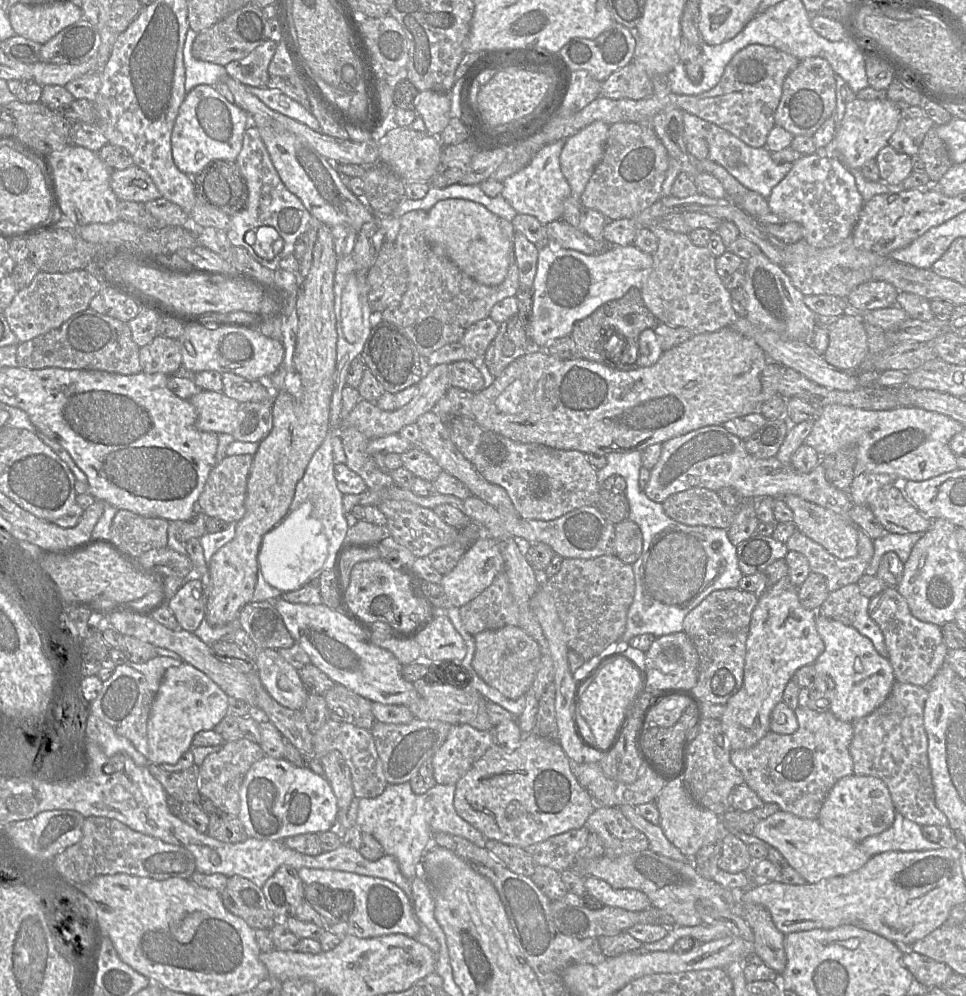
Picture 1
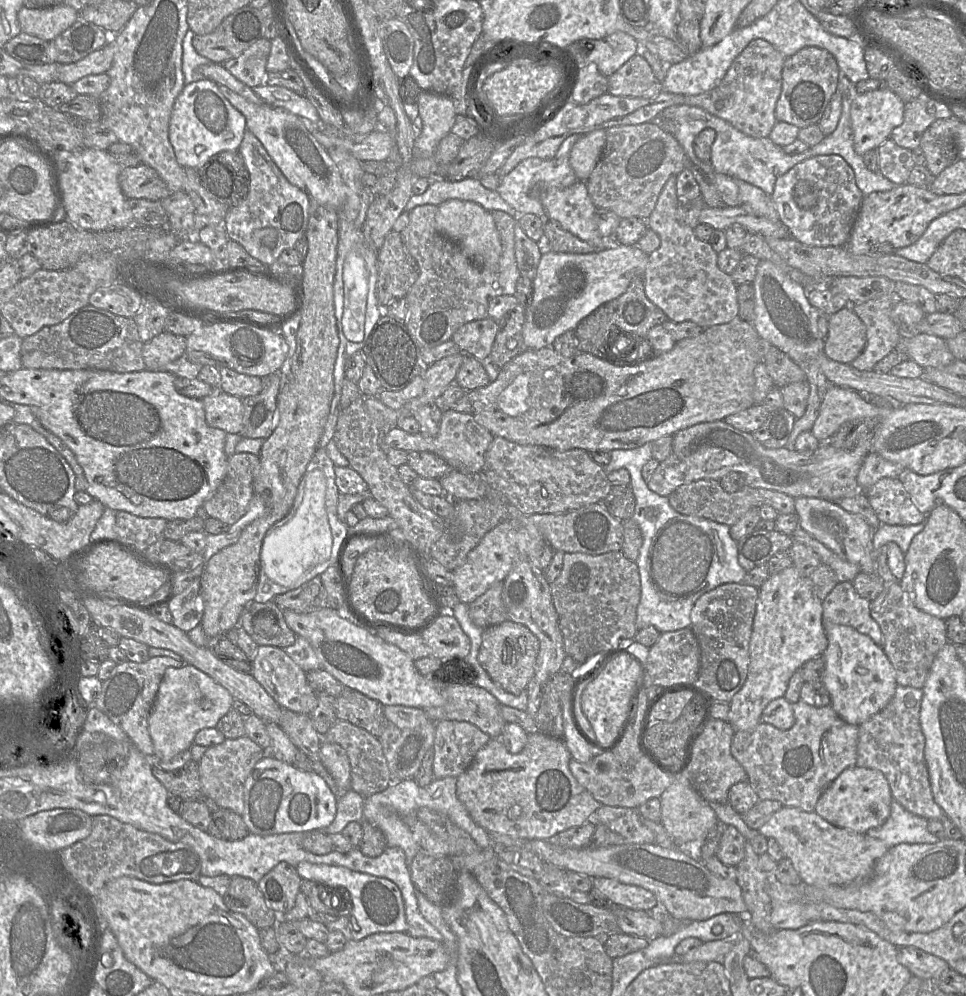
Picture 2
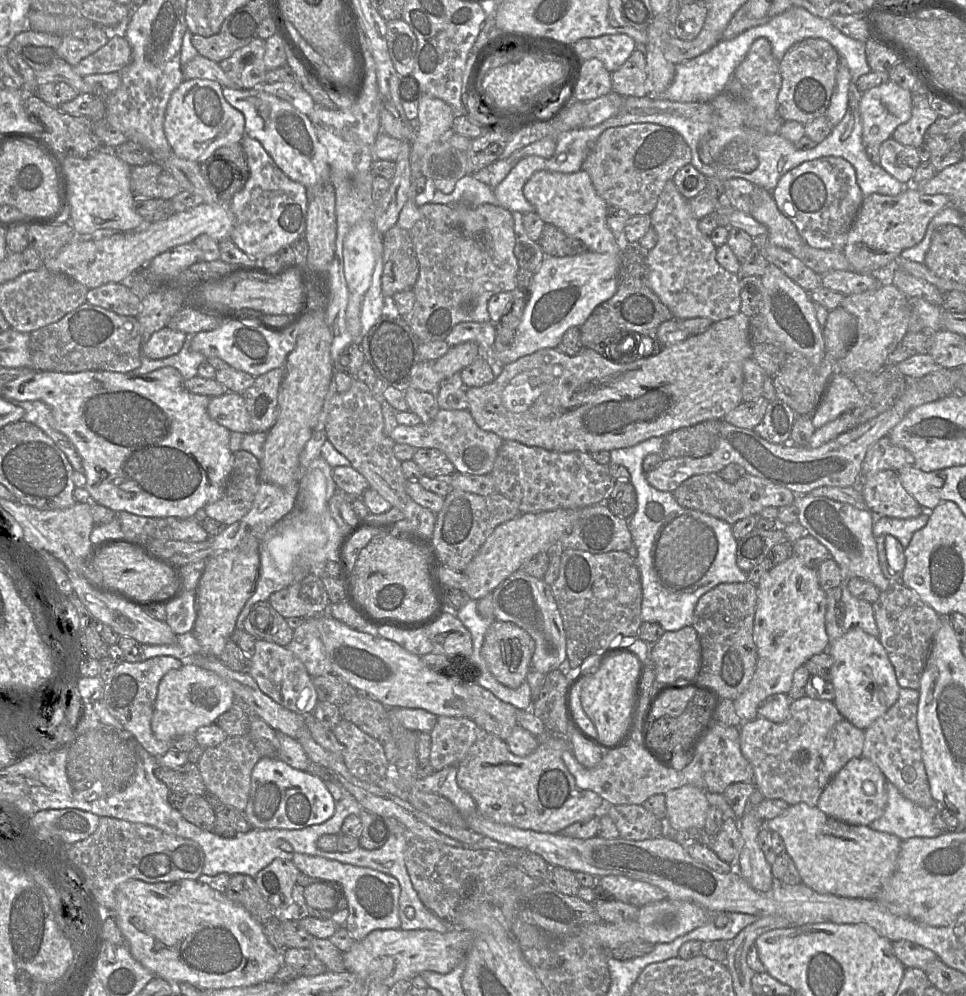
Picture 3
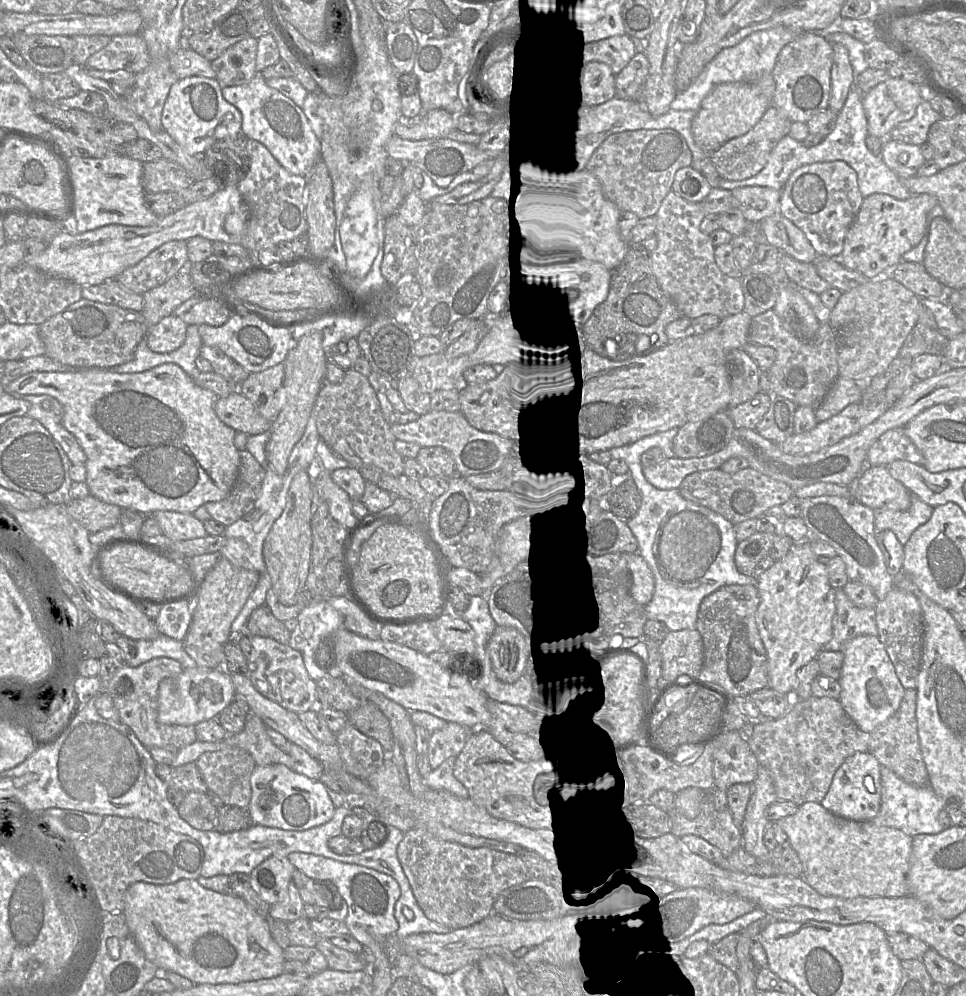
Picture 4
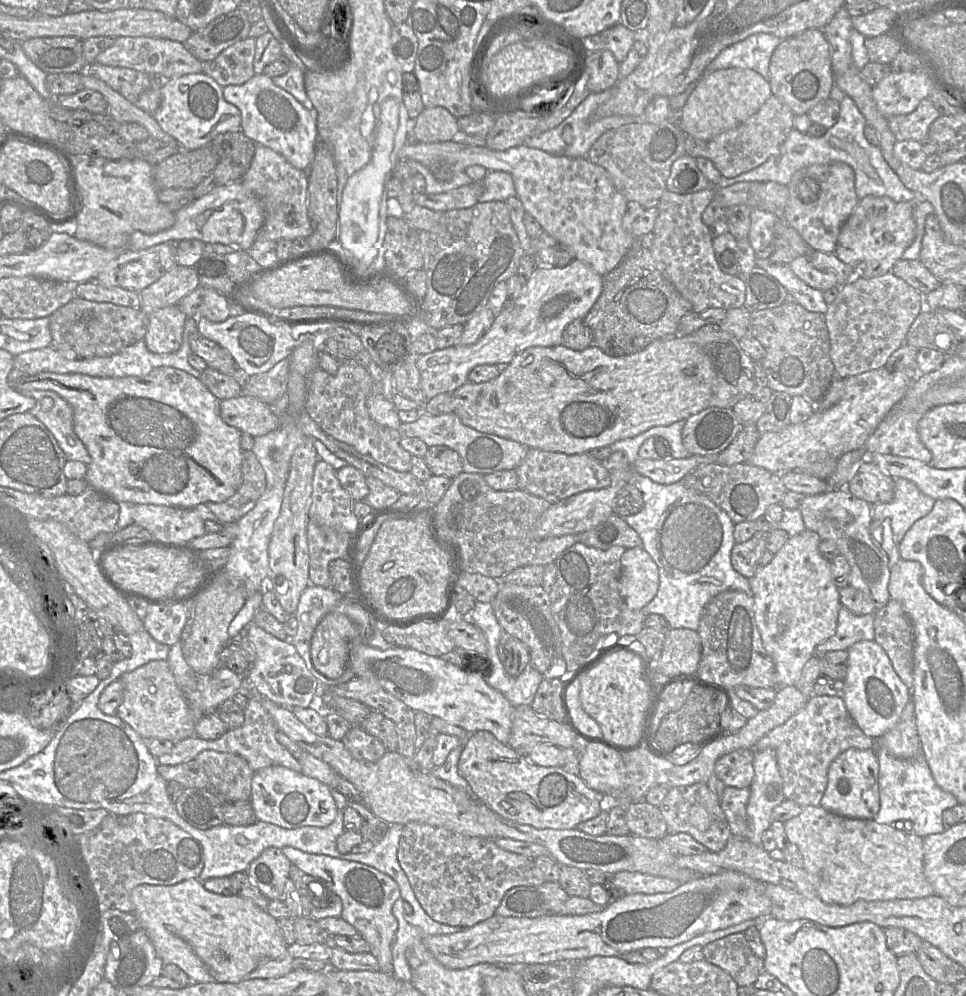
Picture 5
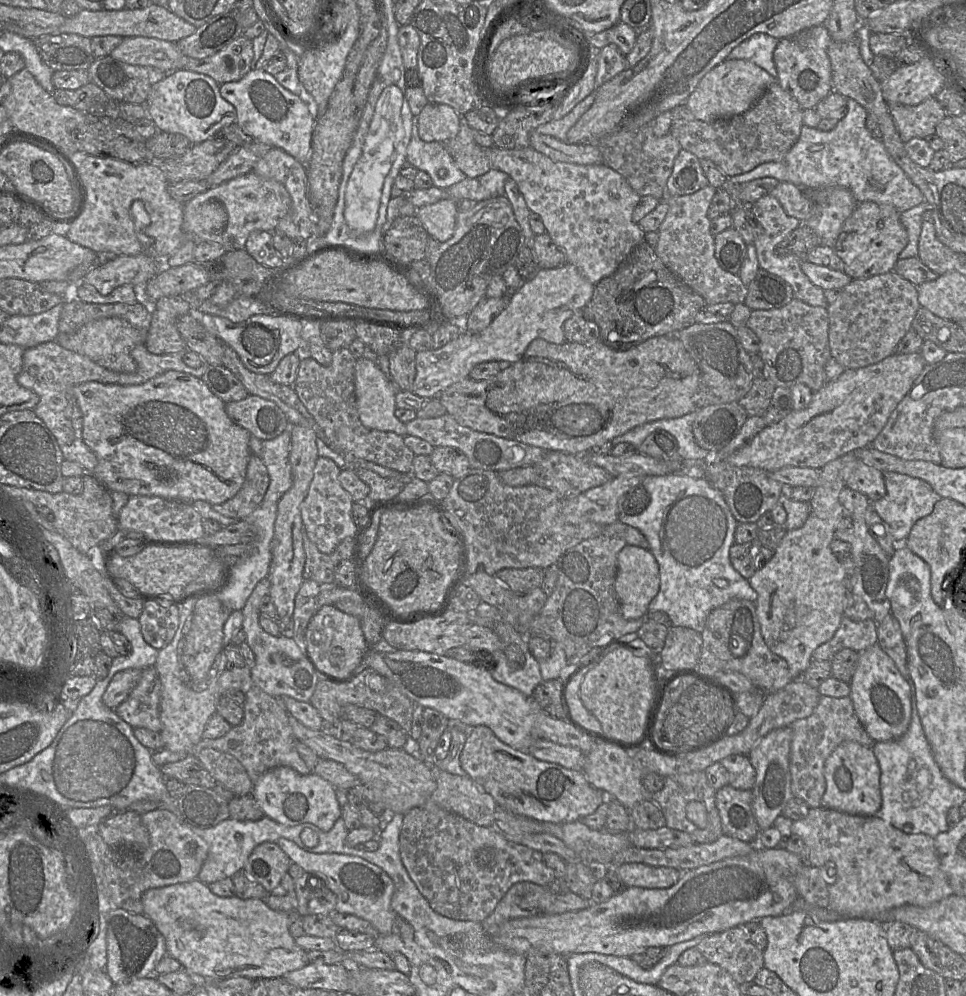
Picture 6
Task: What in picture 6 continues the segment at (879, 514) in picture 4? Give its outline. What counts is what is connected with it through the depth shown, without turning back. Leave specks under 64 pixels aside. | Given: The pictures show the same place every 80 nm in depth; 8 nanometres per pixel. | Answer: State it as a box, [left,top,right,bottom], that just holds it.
[871,472,941,542]

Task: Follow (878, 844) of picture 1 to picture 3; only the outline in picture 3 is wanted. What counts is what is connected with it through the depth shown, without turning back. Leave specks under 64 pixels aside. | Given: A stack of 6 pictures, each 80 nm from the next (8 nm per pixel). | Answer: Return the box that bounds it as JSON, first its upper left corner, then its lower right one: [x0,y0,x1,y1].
[870,781,942,840]

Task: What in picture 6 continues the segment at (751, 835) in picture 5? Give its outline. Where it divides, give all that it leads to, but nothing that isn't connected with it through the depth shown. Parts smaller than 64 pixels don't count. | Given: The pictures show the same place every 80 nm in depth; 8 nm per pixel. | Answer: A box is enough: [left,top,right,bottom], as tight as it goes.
[748,728,793,831]

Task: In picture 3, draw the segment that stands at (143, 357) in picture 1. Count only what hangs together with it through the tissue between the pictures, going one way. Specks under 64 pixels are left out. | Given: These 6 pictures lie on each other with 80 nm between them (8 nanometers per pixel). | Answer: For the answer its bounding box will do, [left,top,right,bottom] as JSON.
[142,327,186,359]

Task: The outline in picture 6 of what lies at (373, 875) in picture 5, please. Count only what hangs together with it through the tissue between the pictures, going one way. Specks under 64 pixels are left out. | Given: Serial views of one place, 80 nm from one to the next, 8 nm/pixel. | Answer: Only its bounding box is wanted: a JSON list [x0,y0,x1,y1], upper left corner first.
[276,838,398,934]

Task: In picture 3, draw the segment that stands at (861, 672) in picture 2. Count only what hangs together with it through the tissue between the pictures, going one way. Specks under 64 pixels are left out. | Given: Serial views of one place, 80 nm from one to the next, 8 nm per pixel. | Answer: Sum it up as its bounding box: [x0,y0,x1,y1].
[827,628,900,730]

